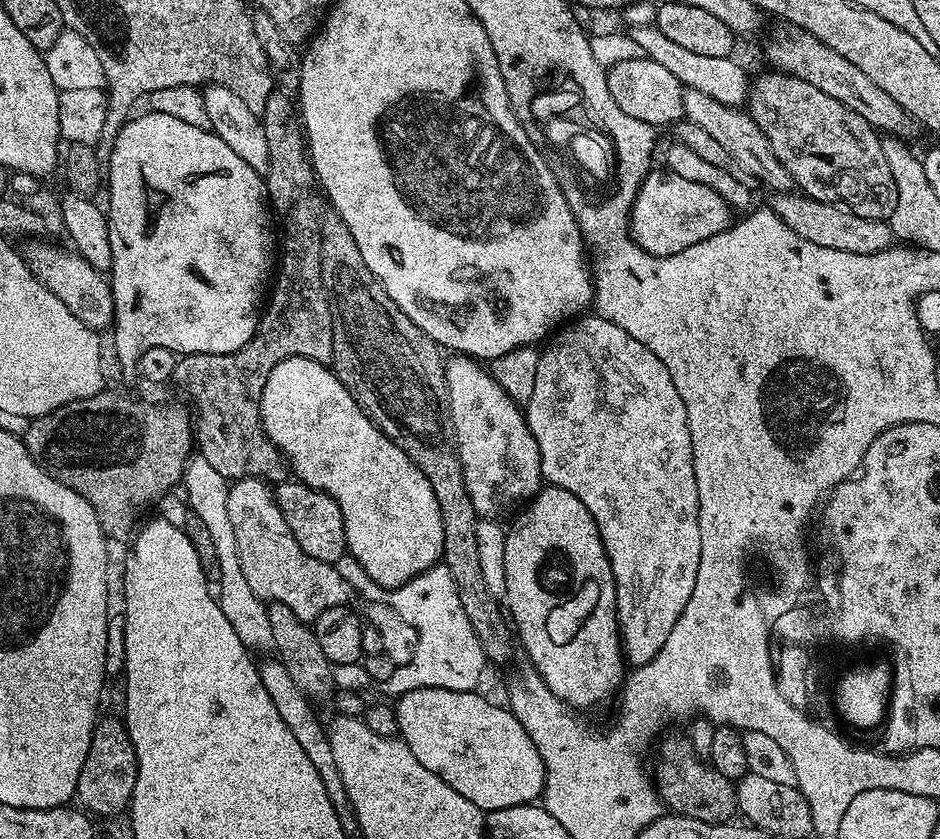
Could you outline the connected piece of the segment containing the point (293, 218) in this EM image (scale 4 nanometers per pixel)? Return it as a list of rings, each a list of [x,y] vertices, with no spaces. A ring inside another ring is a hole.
[[[273,90],[270,98],[266,102],[266,110],[262,113],[262,123],[266,130],[266,146],[270,146],[270,166],[266,173],[266,196],[270,201],[271,211],[274,213],[275,219],[278,221],[278,228],[284,231],[284,257],[279,257],[278,264],[280,268],[275,273],[274,284],[276,280],[276,289],[271,289],[270,299],[267,301],[266,307],[263,309],[260,322],[256,325],[256,333],[250,338],[250,342],[246,342],[246,346],[242,346],[238,350],[234,350],[230,354],[206,354],[203,350],[192,350],[187,354],[181,355],[176,361],[176,369],[172,375],[171,383],[177,384],[186,395],[192,399],[191,407],[194,409],[194,438],[198,443],[199,455],[206,458],[219,474],[225,476],[229,482],[244,480],[248,476],[258,476],[261,478],[271,477],[271,472],[276,472],[282,465],[282,457],[278,449],[270,442],[270,438],[265,434],[262,426],[262,418],[260,417],[260,399],[262,398],[262,390],[266,386],[266,378],[270,378],[270,370],[274,370],[274,366],[278,366],[278,362],[282,362],[291,356],[305,356],[311,360],[318,361],[319,364],[331,365],[332,351],[334,350],[334,338],[332,337],[332,308],[328,305],[328,293],[324,290],[324,279],[322,278],[322,222],[326,215],[326,200],[322,195],[321,189],[318,187],[316,172],[312,169],[312,161],[308,155],[306,147],[306,137],[302,131],[302,121],[298,115],[298,104],[295,99],[292,100],[287,91]]]

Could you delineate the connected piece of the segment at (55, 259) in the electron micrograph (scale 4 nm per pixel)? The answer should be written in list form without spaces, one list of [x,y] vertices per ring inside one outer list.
[[[32,238],[22,248],[22,255],[28,268],[38,279],[48,287],[86,326],[97,330],[111,329],[114,323],[116,307],[112,297],[112,285],[109,277],[99,272],[85,256],[73,250],[71,247],[59,248],[56,244],[47,244],[44,238]]]

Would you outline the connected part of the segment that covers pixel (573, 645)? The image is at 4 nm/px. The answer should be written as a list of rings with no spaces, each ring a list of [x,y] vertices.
[[[544,486],[512,522],[512,525],[507,525],[504,534],[504,596],[506,612],[514,625],[519,647],[520,644],[524,647],[529,662],[540,675],[537,677],[569,709],[592,708],[612,695],[613,699],[626,679],[626,661],[616,614],[614,574],[590,510],[586,510],[586,506],[582,506],[582,502],[578,502],[570,490]]]

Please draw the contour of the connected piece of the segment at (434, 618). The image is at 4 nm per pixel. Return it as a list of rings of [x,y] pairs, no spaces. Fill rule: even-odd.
[[[444,563],[428,568],[422,574],[410,578],[397,588],[387,589],[386,603],[398,613],[403,620],[410,622],[416,631],[416,649],[414,658],[410,662],[399,665],[389,680],[383,681],[382,688],[399,698],[408,691],[418,690],[422,687],[441,687],[442,690],[468,691],[477,687],[480,675],[484,672],[486,661],[484,651],[478,642],[478,634],[474,634],[474,626],[470,626],[470,618],[466,618],[466,610],[462,610],[462,598],[458,598],[458,590],[454,586],[454,578],[450,578],[450,570]]]

